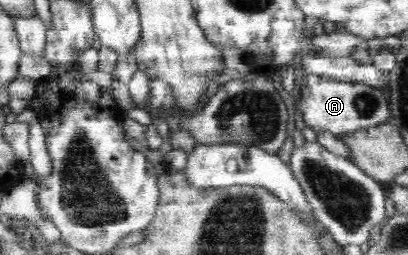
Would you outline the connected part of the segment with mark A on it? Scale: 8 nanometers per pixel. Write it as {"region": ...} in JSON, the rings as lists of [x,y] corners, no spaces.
{"region":[[[308,74],[305,85],[301,87],[297,107],[303,115],[304,124],[308,124],[315,132],[328,131],[340,137],[387,122],[391,115],[388,101],[386,95],[376,87]]]}

